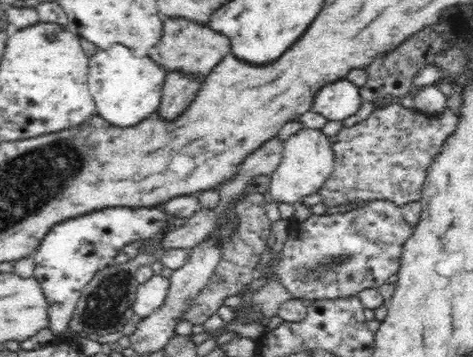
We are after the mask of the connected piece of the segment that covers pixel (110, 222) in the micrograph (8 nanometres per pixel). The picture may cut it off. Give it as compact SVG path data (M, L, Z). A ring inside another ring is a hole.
M166 206L140 208L112 208L96 211L83 218L75 218L52 227L40 243L40 247L30 255L33 260L33 277L40 282L42 293L49 303L48 328L53 337L59 338L71 329L72 315L76 309L81 289L105 267L112 257L118 255L126 245L133 241L149 239L158 233L171 219Z

